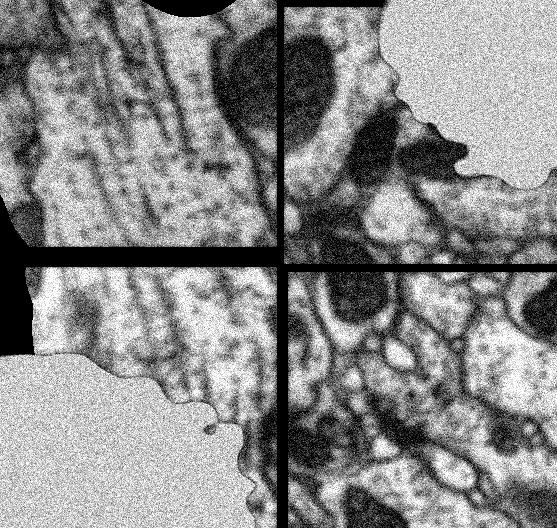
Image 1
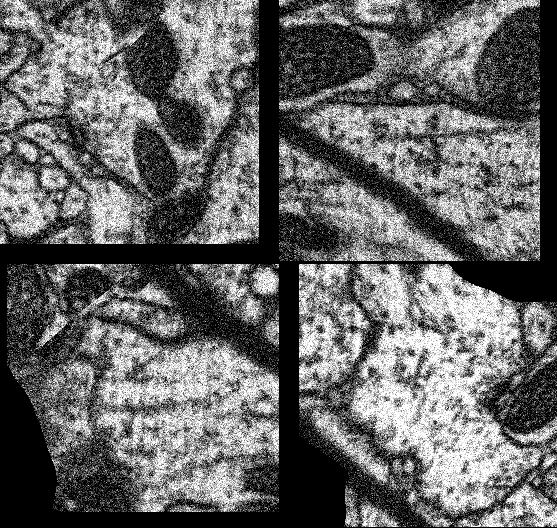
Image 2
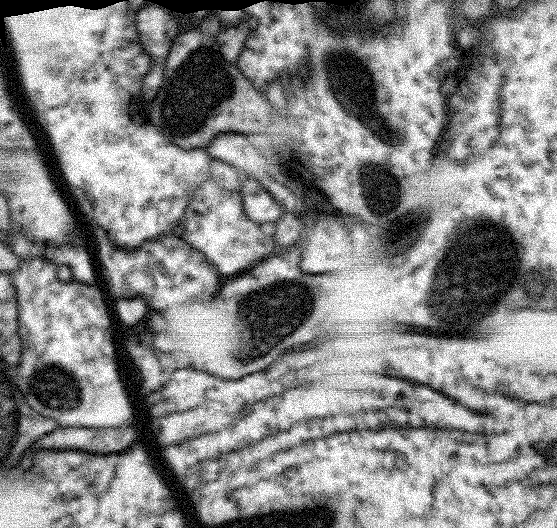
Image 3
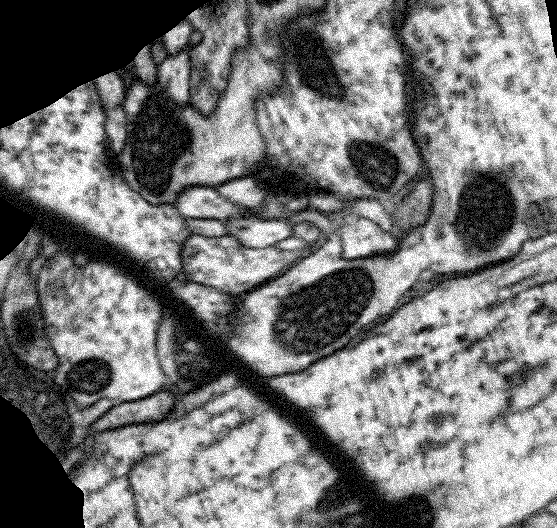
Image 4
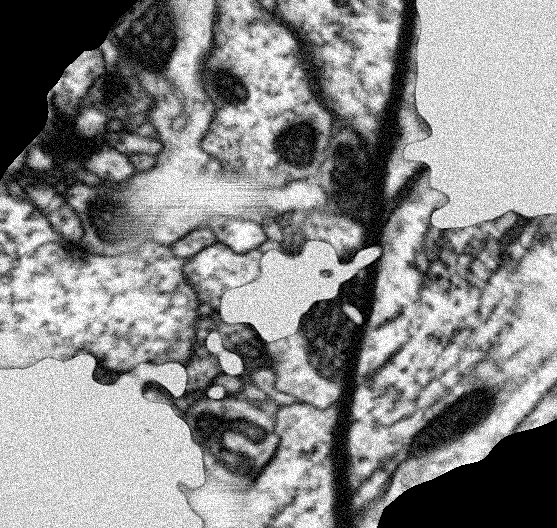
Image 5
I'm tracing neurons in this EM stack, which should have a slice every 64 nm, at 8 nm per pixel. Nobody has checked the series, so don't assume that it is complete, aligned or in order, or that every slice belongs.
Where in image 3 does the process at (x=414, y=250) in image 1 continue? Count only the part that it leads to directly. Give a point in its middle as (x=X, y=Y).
(x=289, y=231)

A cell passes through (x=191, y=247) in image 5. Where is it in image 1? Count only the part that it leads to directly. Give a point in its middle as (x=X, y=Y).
(x=480, y=284)

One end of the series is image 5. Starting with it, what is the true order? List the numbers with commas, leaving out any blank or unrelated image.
5, 4, 3, 2, 1

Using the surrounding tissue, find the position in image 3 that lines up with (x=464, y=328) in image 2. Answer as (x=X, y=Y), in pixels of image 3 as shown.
(x=67, y=51)

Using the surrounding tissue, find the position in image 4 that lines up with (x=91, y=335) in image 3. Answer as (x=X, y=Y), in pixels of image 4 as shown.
(x=114, y=318)

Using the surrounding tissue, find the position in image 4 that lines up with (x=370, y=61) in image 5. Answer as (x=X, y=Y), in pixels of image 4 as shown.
(x=474, y=116)

